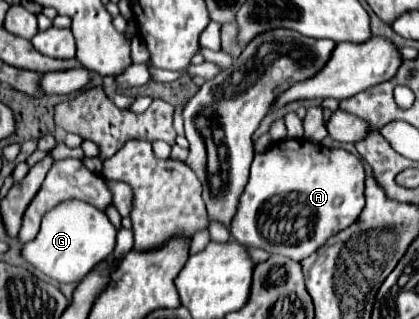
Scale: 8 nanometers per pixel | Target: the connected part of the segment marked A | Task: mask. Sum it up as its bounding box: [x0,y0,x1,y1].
[231,140,365,260]

